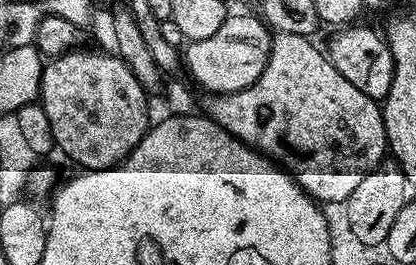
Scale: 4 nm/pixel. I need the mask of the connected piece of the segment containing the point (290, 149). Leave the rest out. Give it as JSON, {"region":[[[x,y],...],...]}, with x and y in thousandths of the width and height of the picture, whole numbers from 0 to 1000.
{"region":[[[656,121],[647,158],[647,230],[632,264],[632,279],[623,279],[623,294],[603,325],[594,325],[572,347],[526,347],[510,366],[512,377],[498,411],[498,434],[505,453],[514,453],[526,475],[536,475],[565,521],[575,521],[584,540],[596,543],[601,558],[618,562],[620,574],[647,592],[649,608],[663,611],[668,623],[683,626],[700,653],[707,679],[752,743],[755,755],[774,774],[810,770],[827,774],[829,755],[853,721],[853,702],[863,702],[863,687],[873,687],[873,672],[882,672],[882,657],[892,657],[892,642],[901,642],[909,619],[918,615],[930,589],[930,532],[925,525],[925,442],[921,408],[909,381],[892,374],[882,355],[873,355],[873,340],[861,340],[856,325],[844,325],[844,309],[834,309],[834,294],[825,294],[825,279],[815,279],[815,264],[805,264],[805,249],[791,230],[788,208],[779,192],[772,196],[752,170],[755,155],[740,136],[721,136],[719,128],[680,128],[678,121]]]}

